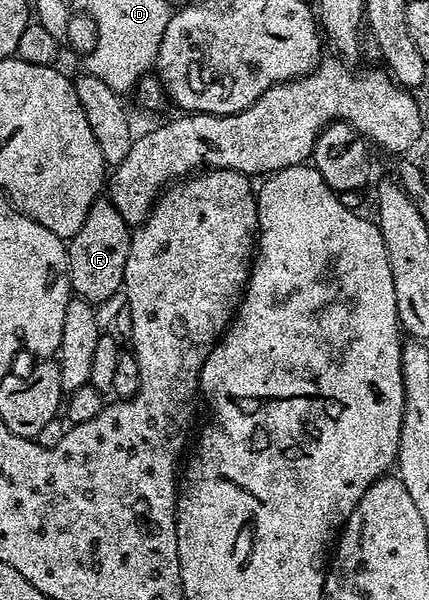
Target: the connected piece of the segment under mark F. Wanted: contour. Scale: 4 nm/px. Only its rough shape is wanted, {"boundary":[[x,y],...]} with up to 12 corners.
{"boundary":[[109,198],[67,245],[78,299],[120,295],[132,225]]}

